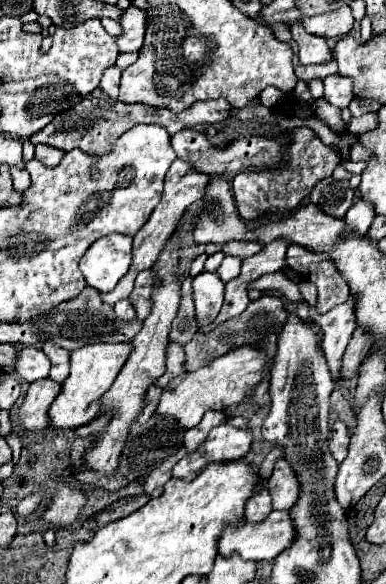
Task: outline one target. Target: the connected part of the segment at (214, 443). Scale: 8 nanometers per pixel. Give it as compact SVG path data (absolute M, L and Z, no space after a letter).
M228 423L210 431L208 439L200 449L188 453L172 467L172 477L182 481L192 481L204 467L210 463L224 463L224 461L238 461L250 447L252 433L250 429L236 429Z

